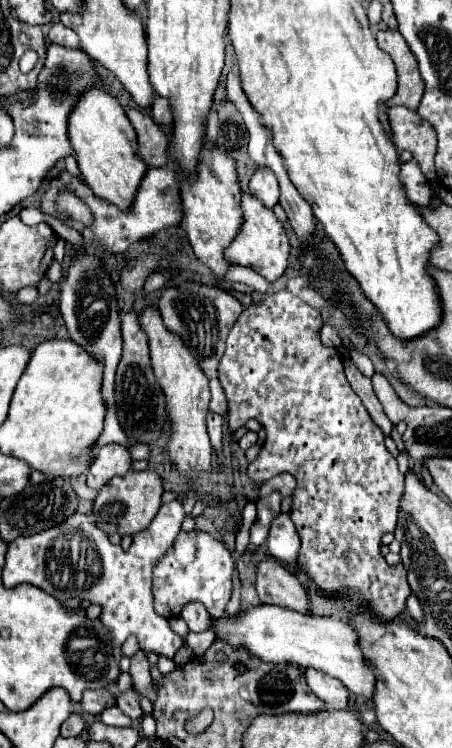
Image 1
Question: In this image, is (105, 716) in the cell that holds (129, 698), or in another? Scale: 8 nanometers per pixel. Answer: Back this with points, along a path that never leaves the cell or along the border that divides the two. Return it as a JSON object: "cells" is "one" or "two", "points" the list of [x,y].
{"cells":"two","points":[[116,705],[116,707],[119,708],[119,710],[121,710],[123,714],[126,714],[132,721]]}

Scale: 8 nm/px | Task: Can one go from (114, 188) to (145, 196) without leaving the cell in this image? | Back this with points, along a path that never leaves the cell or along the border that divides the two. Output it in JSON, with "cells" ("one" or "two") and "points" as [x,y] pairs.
{"cells":"two","points":[[87,184],[99,198],[115,203],[115,206],[123,210],[128,210],[132,197],[135,197],[136,187],[139,187],[140,181],[148,169]]}

